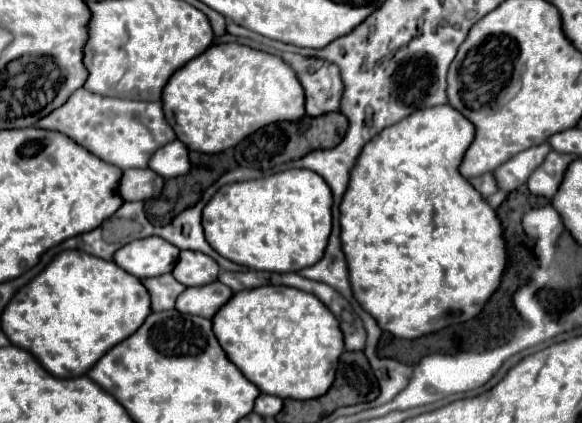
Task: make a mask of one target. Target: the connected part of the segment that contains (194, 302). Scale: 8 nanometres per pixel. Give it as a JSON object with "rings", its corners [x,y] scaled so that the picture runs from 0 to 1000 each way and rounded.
{"rings":[[[376,664],[345,674],[345,678],[321,678],[301,716],[301,730],[308,730],[311,740],[328,740],[328,745],[342,745],[342,749],[356,749],[363,754],[373,730],[400,697],[400,688],[393,678],[387,678]]]}

